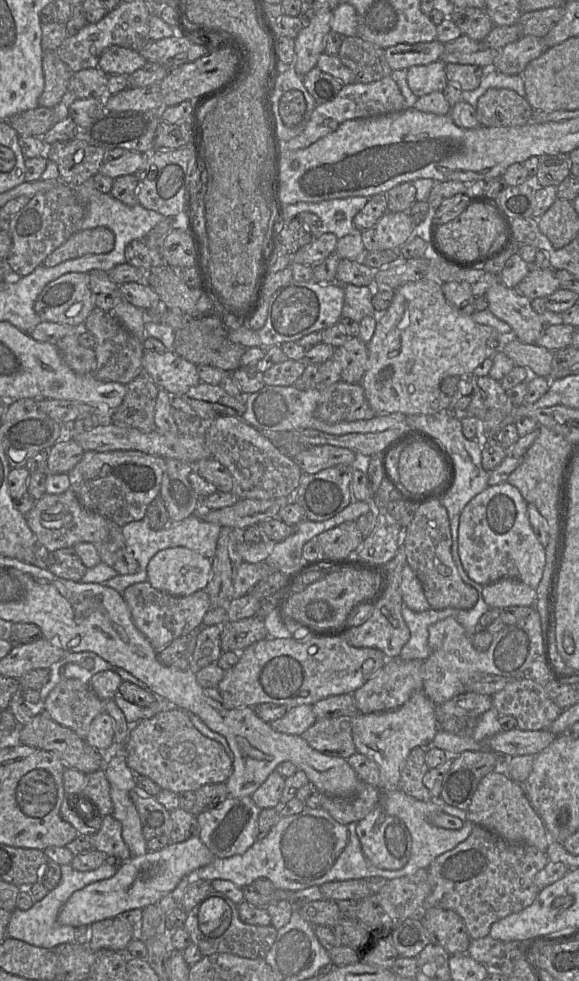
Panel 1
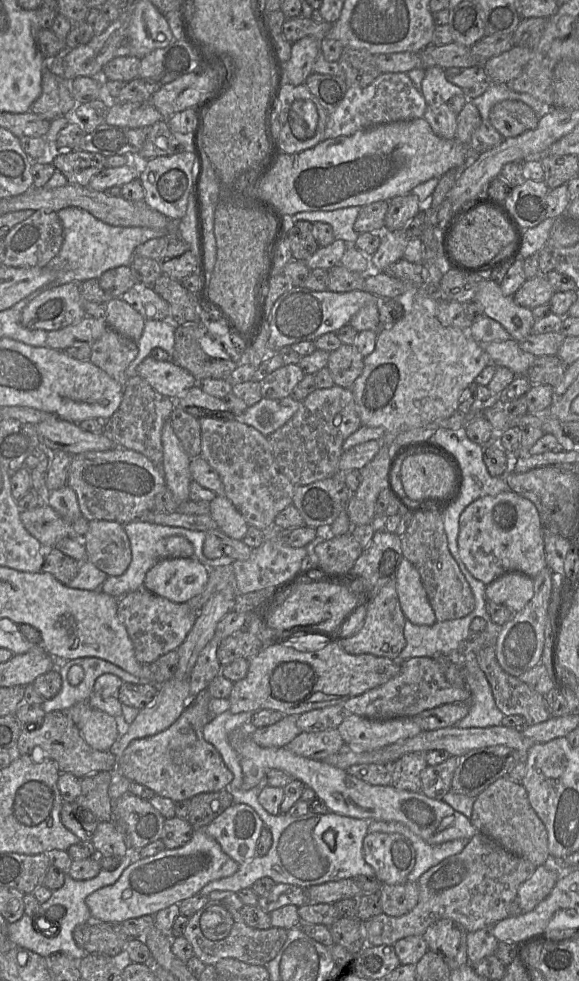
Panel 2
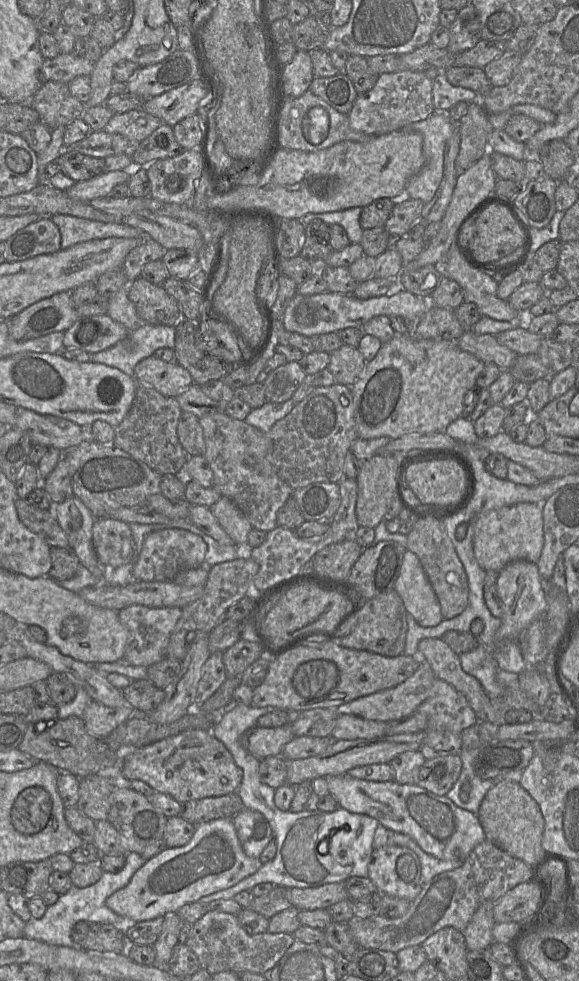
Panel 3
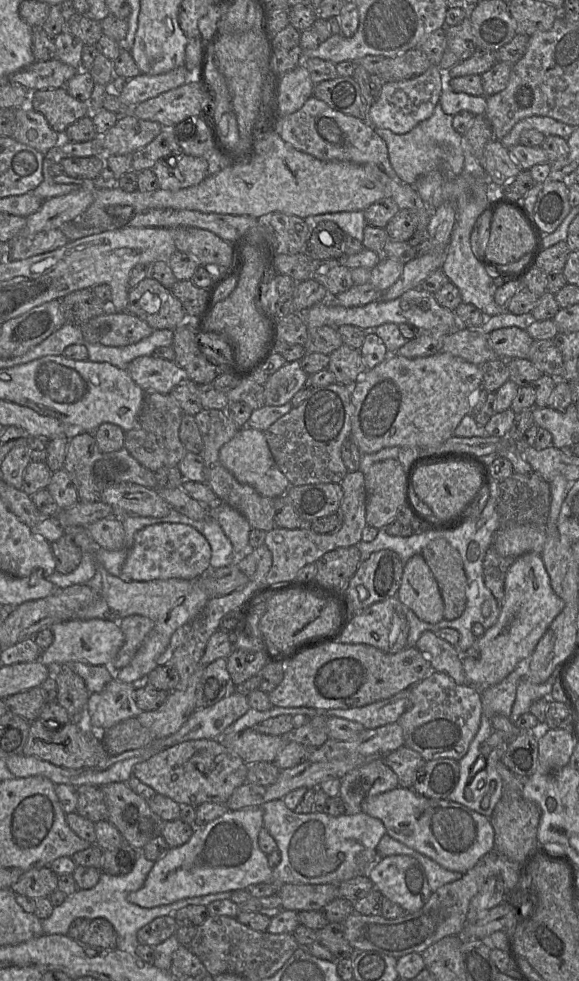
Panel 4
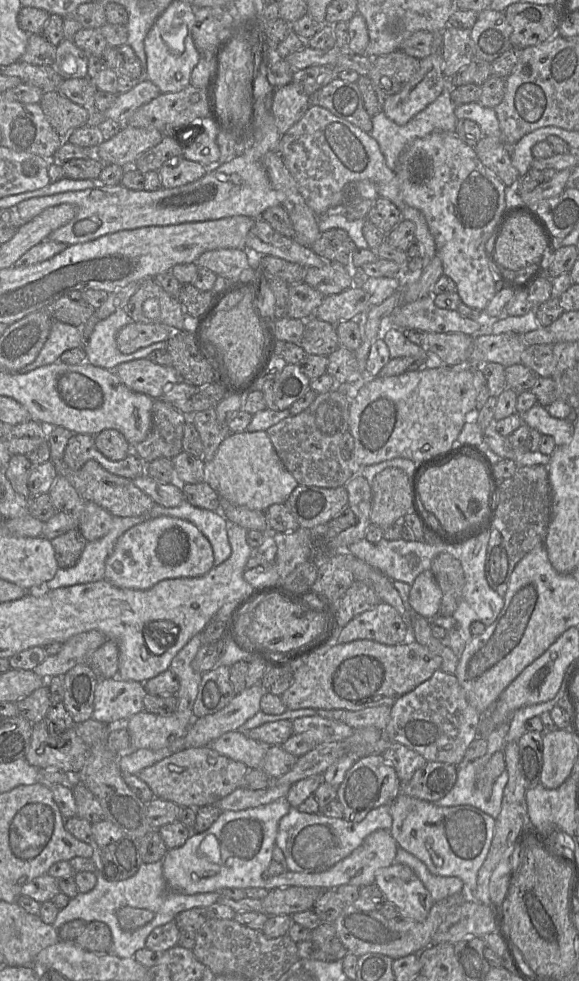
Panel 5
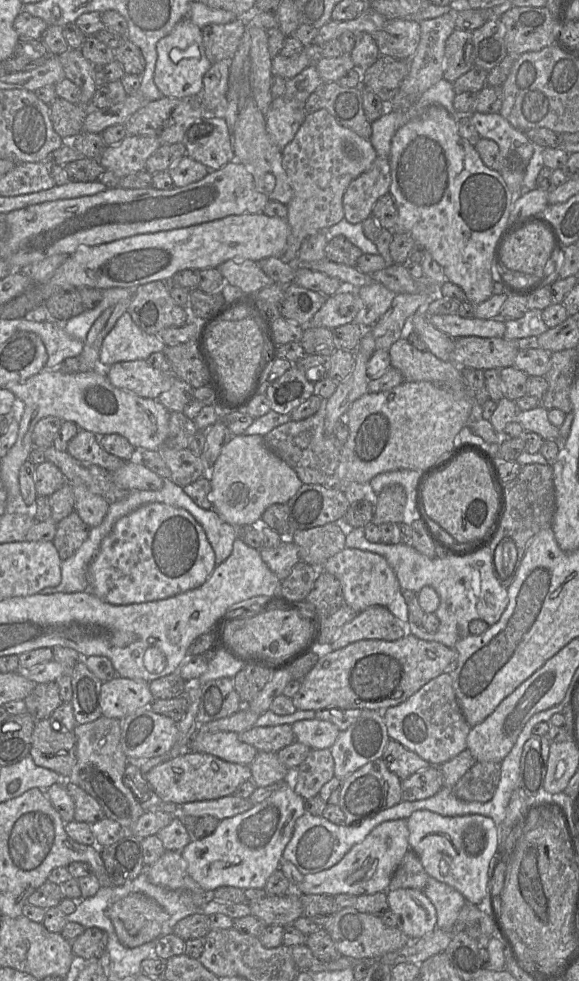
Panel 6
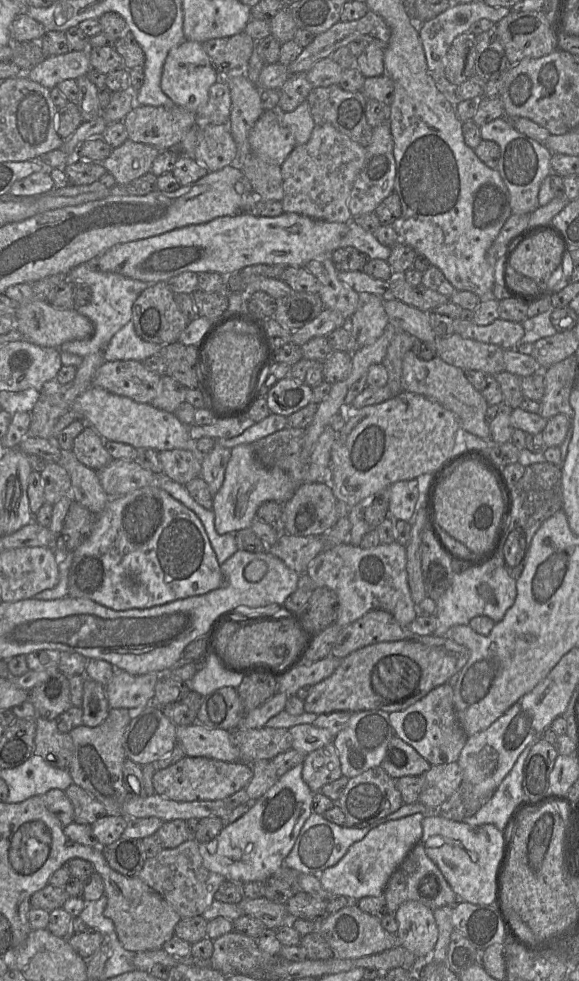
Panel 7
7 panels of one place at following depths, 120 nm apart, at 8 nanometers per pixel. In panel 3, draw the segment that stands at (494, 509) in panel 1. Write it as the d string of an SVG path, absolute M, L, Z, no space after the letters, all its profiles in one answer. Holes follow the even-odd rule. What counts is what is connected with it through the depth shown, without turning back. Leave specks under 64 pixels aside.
M519 503L480 513L475 521L473 551L485 571L500 572L516 560L538 562L544 546L543 508L538 503Z

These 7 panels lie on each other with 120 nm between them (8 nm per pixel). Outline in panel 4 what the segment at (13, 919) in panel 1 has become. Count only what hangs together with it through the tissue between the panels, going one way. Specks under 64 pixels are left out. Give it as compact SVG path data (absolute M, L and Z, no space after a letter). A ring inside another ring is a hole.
M140 852L132 871L124 876L111 876L101 872L98 883L86 890L77 889L74 893L67 895L64 902L53 908L52 914L42 920L44 934L67 935L70 924L77 918L96 919L103 918L109 921L114 927L120 940L120 947L133 947L140 945L136 943L136 936L139 929L154 919L161 916L173 915L175 912L188 905L205 905L217 900L230 899L233 892L221 892L183 899L172 904L162 905L154 908L142 908L127 900L130 893L139 890L152 869L154 862L147 860Z

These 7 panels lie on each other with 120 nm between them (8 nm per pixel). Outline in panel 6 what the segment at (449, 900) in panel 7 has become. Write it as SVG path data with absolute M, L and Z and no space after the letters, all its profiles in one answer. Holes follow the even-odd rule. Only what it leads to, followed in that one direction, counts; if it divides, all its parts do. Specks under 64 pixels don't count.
M408 850L391 878L388 890L413 888L423 891L428 878L419 857Z

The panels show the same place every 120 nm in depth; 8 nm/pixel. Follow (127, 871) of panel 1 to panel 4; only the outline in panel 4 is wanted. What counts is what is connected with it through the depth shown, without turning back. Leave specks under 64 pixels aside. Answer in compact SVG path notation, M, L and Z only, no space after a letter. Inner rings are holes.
M261 807L228 810L205 826L194 828L194 833L186 843L169 848L164 856L154 862L143 886L130 893L127 900L142 908L154 908L187 898L248 890L252 885L273 883L273 869L269 867L267 855L261 851L258 844L258 835L262 828Z

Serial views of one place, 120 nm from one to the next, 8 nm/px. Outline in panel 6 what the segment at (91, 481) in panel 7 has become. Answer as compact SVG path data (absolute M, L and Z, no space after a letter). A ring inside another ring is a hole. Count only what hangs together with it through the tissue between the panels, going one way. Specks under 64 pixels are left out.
M72 485L72 489L75 498L74 511L90 528L100 525L110 504L103 497L90 492L83 485Z

